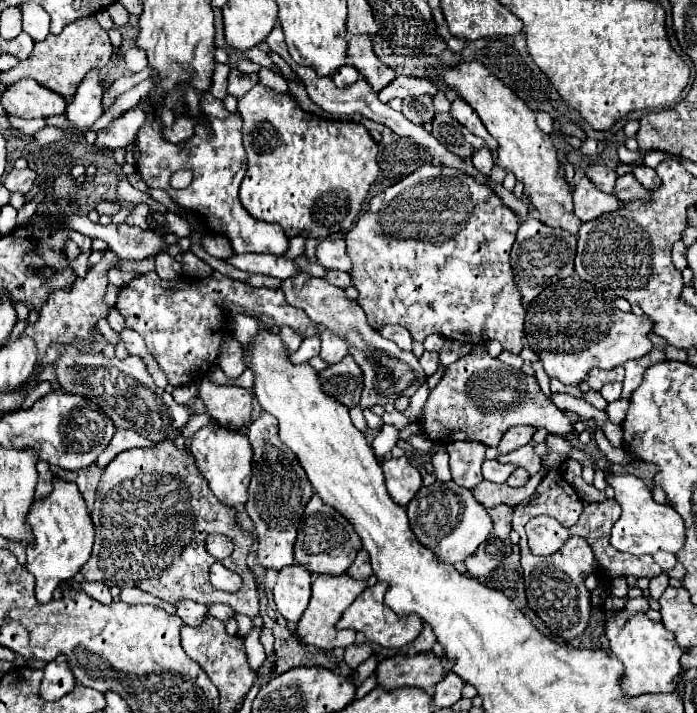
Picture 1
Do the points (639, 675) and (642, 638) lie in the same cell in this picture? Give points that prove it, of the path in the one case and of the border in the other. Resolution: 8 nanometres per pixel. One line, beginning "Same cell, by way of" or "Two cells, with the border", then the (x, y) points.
Same cell, by way of (639, 657)

